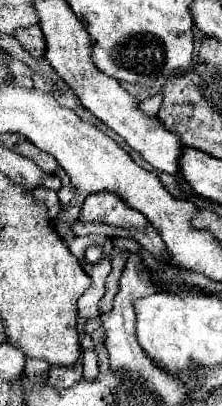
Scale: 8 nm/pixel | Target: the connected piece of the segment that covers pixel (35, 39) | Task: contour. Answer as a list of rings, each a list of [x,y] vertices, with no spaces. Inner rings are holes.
[[[34,25],[34,27],[28,27],[28,29],[20,29],[16,33],[16,39],[20,41],[20,45],[36,59],[42,59],[44,53],[46,53],[46,41],[44,41],[44,35],[42,35],[42,29],[40,25]]]

